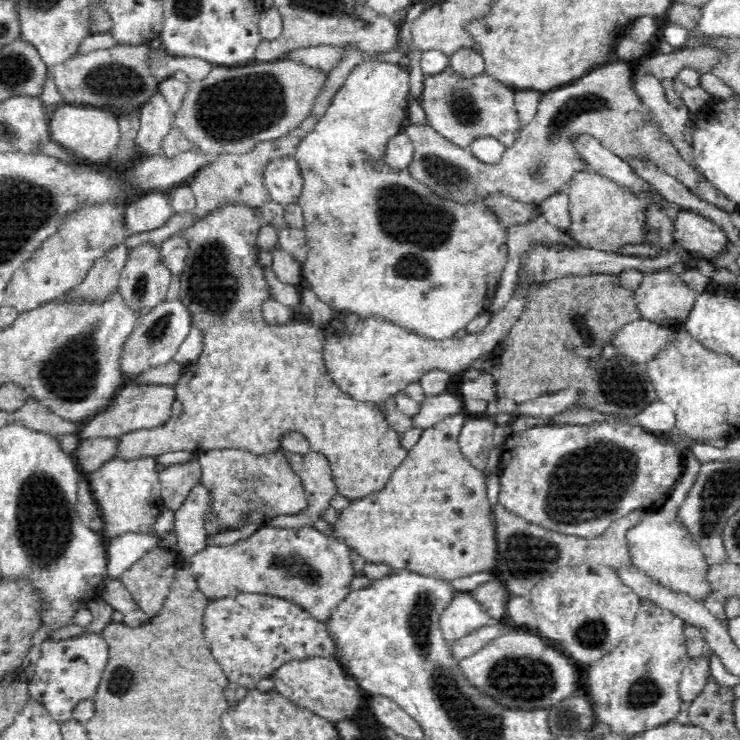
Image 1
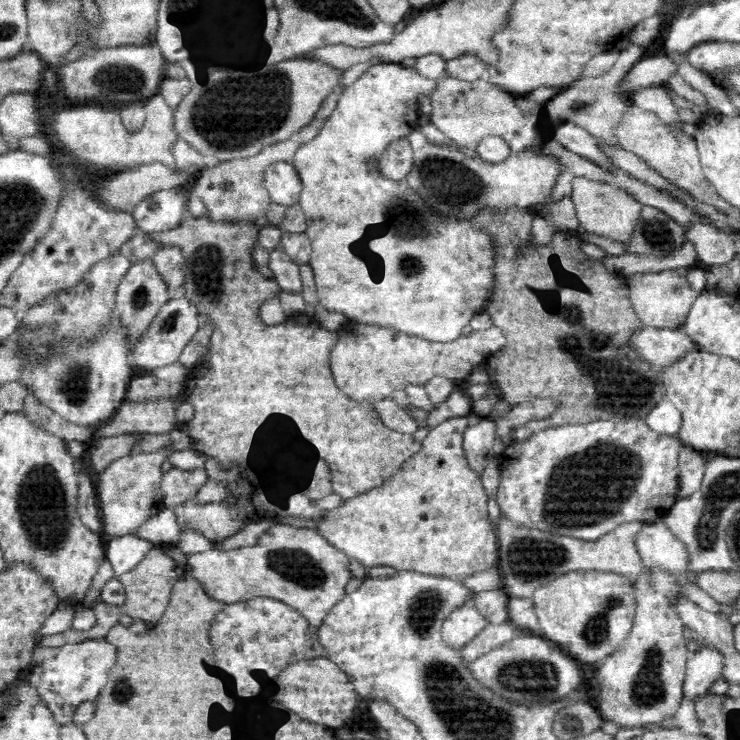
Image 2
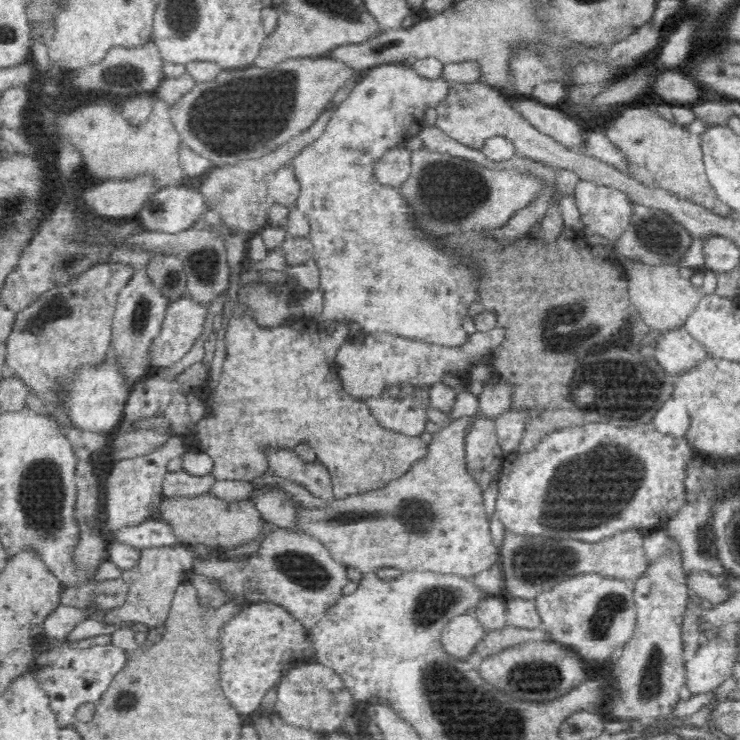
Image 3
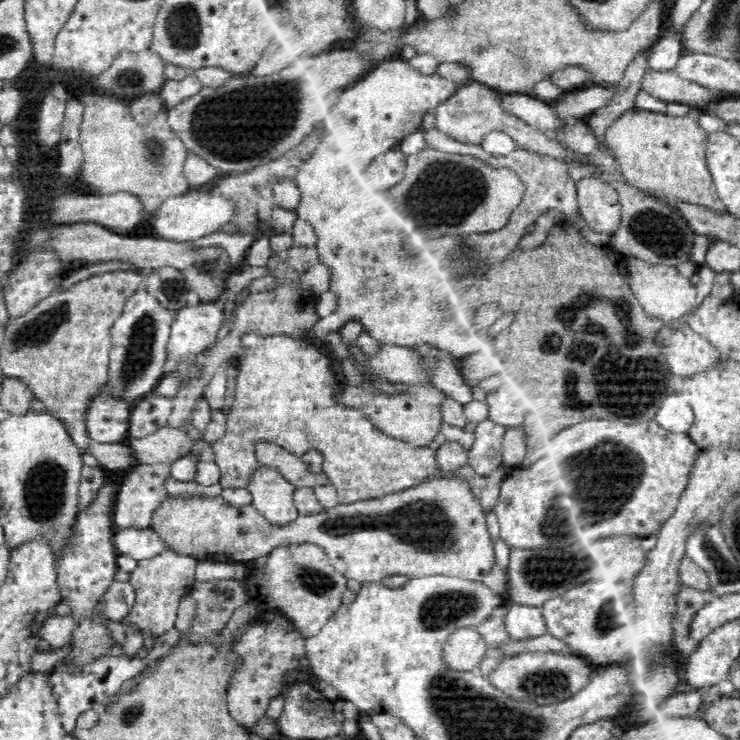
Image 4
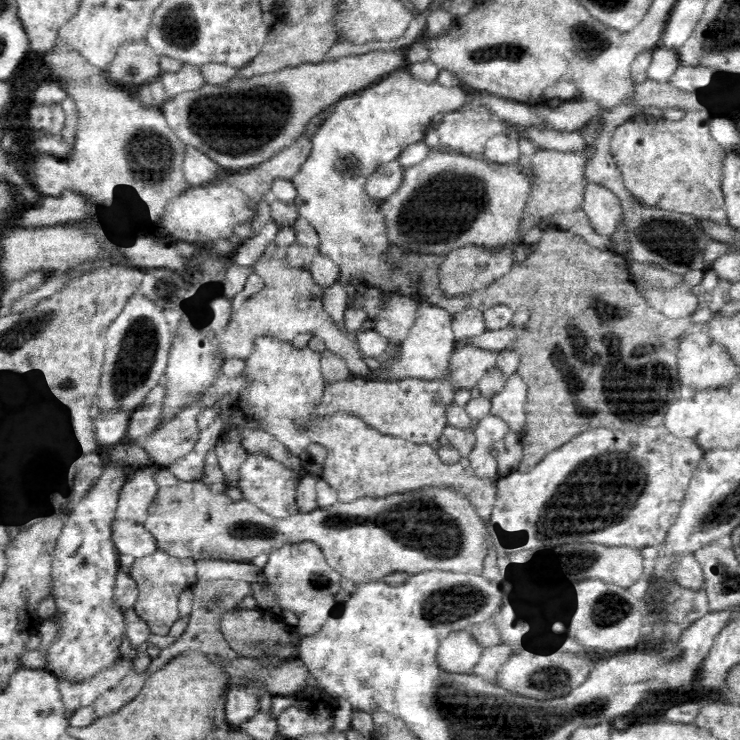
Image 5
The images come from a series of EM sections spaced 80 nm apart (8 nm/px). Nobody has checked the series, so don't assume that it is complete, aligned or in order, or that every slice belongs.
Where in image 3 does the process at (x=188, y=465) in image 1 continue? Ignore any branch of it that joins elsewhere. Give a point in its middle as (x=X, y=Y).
(x=176, y=484)

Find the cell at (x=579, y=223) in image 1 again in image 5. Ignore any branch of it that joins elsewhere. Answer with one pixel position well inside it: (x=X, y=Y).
(x=601, y=204)

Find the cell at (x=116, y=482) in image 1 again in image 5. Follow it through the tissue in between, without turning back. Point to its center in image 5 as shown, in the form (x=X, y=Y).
(x=136, y=496)

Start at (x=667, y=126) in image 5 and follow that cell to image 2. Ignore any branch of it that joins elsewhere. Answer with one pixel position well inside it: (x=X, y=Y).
(x=675, y=155)

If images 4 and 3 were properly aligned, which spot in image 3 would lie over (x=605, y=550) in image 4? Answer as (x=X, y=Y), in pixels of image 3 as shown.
(x=610, y=554)

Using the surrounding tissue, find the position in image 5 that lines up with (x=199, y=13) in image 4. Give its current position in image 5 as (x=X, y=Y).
(x=196, y=8)

